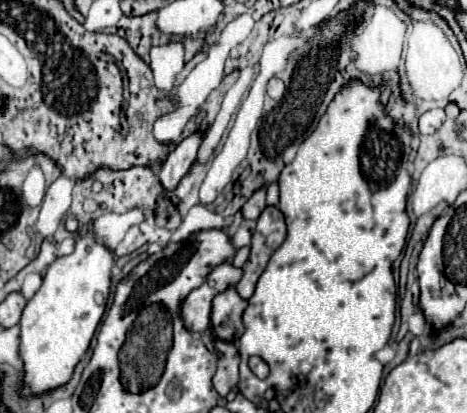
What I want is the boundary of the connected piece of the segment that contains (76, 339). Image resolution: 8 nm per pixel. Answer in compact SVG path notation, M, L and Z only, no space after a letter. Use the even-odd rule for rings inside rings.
M89 225L89 229L77 237L73 253L55 259L47 267L41 289L27 301L21 315L19 351L25 367L23 395L41 395L71 379L73 367L89 349L105 313L105 303L99 303L95 293L103 293L107 299L113 263L113 253L103 243L97 243L93 225Z

